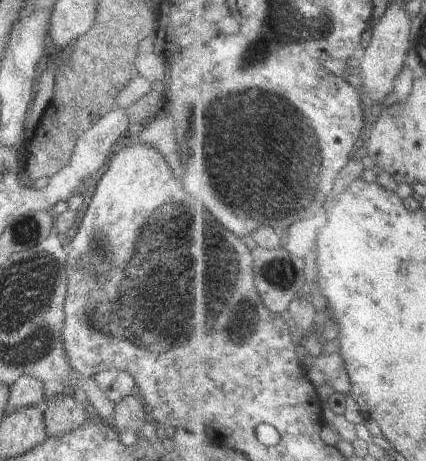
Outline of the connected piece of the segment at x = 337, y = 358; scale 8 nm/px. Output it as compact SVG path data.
M325 348L316 356L313 364L314 367L307 371L308 378L317 388L326 382L331 382L338 392L343 395L351 394L352 379L339 352L331 352Z

